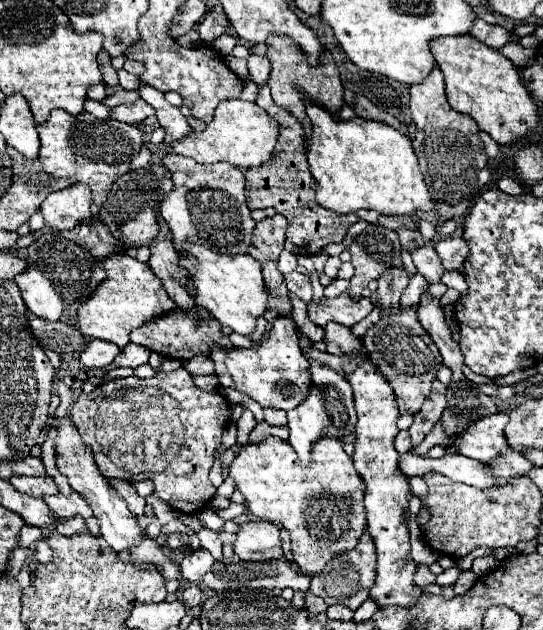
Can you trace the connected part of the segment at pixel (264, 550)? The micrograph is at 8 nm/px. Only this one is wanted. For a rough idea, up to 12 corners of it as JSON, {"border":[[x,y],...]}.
{"border":[[264,520],[240,524],[240,560],[284,558],[280,528]]}

